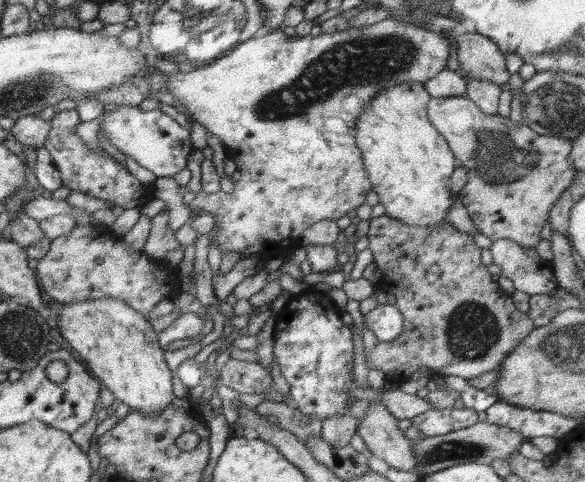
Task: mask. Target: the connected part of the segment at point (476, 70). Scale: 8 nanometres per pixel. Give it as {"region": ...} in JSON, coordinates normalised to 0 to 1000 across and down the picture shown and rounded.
{"region":[[[779,66],[786,141],[797,149],[797,166],[832,166],[839,174],[862,176],[872,164],[865,139],[865,114],[838,79],[819,68]]]}

